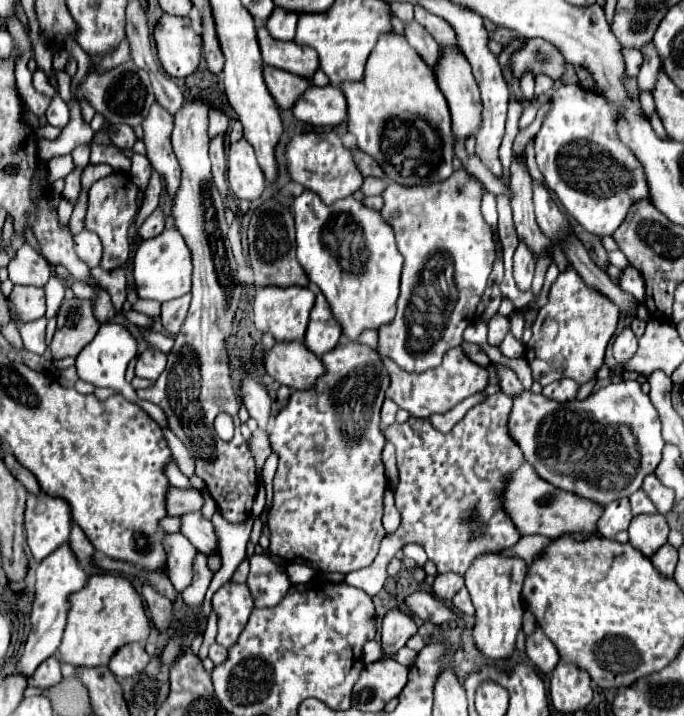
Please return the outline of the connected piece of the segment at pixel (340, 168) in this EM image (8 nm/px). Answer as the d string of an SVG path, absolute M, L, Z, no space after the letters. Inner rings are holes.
M306 132L296 134L288 148L288 172L294 182L300 182L306 190L318 192L324 204L334 204L336 200L352 196L356 190L360 190L364 178L354 162L354 156L348 148L342 146L342 140L336 132Z

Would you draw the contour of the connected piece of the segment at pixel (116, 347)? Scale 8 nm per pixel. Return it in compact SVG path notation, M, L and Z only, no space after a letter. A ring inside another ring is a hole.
M108 322L108 324L100 326L98 334L94 336L94 340L76 356L76 370L78 370L80 380L90 382L94 386L114 388L114 390L122 392L128 400L136 402L138 396L134 394L134 390L130 388L130 384L124 380L126 366L128 366L128 362L134 356L136 356L136 340L132 338L132 334L124 326L120 326L116 322Z

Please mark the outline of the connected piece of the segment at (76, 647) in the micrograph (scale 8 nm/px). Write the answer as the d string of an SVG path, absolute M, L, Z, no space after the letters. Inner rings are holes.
M94 574L86 586L70 596L66 630L58 648L60 662L72 666L108 666L112 654L128 642L146 642L150 620L142 598L124 576Z

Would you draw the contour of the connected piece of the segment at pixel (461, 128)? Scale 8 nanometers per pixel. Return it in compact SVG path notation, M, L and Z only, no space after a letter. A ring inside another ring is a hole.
M460 46L442 48L442 62L438 62L438 70L434 70L434 74L436 74L436 82L438 82L444 98L448 100L448 106L450 106L452 132L458 140L466 140L482 124L482 102L480 102L480 90L474 82L470 64L466 62L466 56L462 54Z

